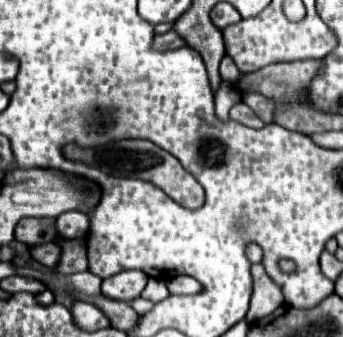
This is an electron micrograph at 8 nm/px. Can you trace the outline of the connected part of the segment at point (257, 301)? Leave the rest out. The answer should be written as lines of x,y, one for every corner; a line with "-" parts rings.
251,265
251,277
253,277
253,295
251,295
251,305
245,319
257,321
257,317
267,317
277,307
283,305
283,293
263,273
261,265

